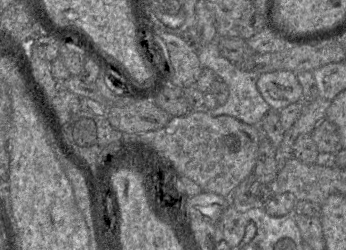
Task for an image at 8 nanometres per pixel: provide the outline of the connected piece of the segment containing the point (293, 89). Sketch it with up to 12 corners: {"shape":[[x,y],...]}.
{"shape":[[261,74],[257,88],[273,111],[302,102],[296,74]]}

